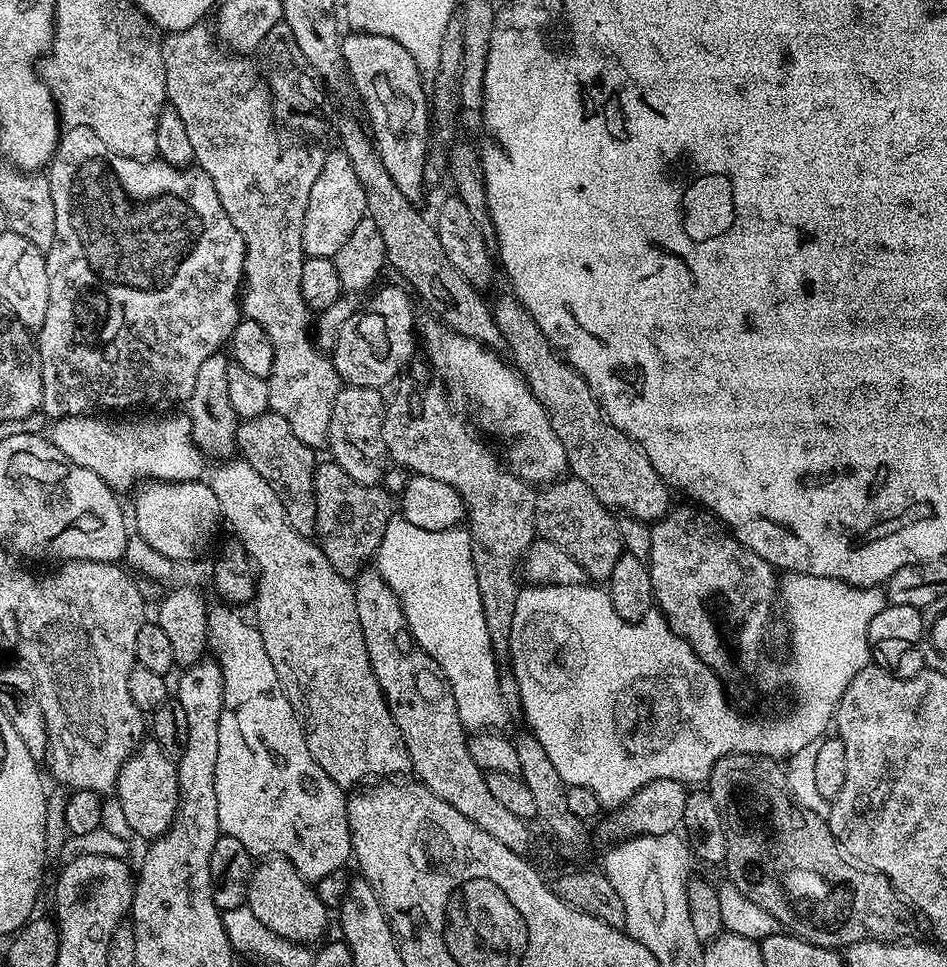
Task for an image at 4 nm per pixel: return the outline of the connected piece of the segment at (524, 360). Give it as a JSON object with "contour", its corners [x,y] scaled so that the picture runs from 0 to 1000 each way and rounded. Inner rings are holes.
{"contour":[[[533,304],[524,311],[521,309],[517,317],[522,325],[522,333],[526,333],[526,341],[532,351],[532,360],[541,366],[540,375],[560,399],[564,412],[568,412],[572,424],[577,424],[581,441],[585,441],[589,457],[593,457],[596,473],[600,476],[600,488],[619,498],[619,503],[627,507],[627,515],[631,515],[631,519],[639,521],[647,531],[667,534],[671,538],[681,540],[698,538],[707,527],[707,520],[705,521],[707,506],[691,486],[691,482],[686,482],[686,474],[682,474],[675,459],[668,457],[661,449],[657,449],[657,445],[653,445],[653,441],[648,441],[642,434],[638,429],[638,423],[627,412],[623,399],[615,391],[615,387],[605,383],[596,369],[583,359],[583,355],[568,341],[555,316],[551,316],[544,306]]]}

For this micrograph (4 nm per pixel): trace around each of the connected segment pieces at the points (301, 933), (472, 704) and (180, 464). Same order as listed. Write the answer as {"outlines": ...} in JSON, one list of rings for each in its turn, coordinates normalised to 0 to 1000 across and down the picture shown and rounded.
{"outlines":[[[[288,883],[276,888],[266,899],[261,937],[282,962],[304,973],[325,978],[329,976],[328,972],[337,973],[337,968],[346,960],[346,939],[329,918],[333,917],[302,886]]],[[[415,532],[412,540],[408,540],[408,552],[403,552],[403,565],[395,576],[395,587],[422,619],[431,653],[441,669],[454,676],[469,694],[479,714],[479,726],[491,754],[523,754],[524,735],[530,732],[525,675],[513,651],[505,598],[501,598],[498,557],[493,545],[445,548],[429,540],[427,534]]],[[[94,428],[91,430],[71,430],[64,434],[55,434],[55,447],[53,454],[55,459],[74,478],[82,482],[91,482],[91,486],[99,486],[112,503],[116,503],[119,509],[131,511],[134,505],[143,506],[149,498],[171,496],[180,499],[196,499],[201,496],[210,497],[216,491],[216,473],[213,471],[207,458],[203,455],[203,442],[197,428],[190,430],[148,430],[145,434],[109,434],[109,429]]]]}

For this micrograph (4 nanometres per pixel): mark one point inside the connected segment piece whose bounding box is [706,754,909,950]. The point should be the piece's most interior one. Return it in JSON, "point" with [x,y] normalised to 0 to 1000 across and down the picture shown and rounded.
{"point":[828,886]}

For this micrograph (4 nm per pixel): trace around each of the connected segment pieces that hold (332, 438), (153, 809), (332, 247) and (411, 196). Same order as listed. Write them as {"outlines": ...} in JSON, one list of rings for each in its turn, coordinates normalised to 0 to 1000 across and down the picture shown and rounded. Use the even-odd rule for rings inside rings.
{"outlines":[[[[363,399],[360,400],[357,412],[353,412],[353,424],[348,424],[348,445],[346,446],[344,467],[351,471],[347,472],[350,479],[361,482],[361,486],[365,486],[365,490],[370,490],[370,494],[374,494],[374,498],[400,502],[412,483],[410,462],[405,452],[405,428],[408,425],[405,408],[407,406],[399,401]]],[[[159,763],[153,764],[127,794],[120,823],[127,826],[127,840],[135,856],[152,871],[159,871],[177,861],[188,838],[188,800],[182,786]]],[[[362,155],[347,156],[340,168],[340,177],[332,192],[327,192],[327,205],[323,209],[323,225],[319,225],[319,254],[322,266],[353,267],[357,259],[370,246],[374,234],[382,230],[389,214],[386,213],[386,196],[382,196],[382,188],[378,188],[378,180],[374,180],[374,172],[370,172],[370,163],[365,163]]],[[[369,32],[359,47],[371,90],[376,90],[384,107],[391,141],[403,163],[403,172],[408,172],[408,180],[416,184],[420,196],[424,196],[431,207],[447,208],[450,203],[448,176],[454,160],[454,99],[437,60],[433,60],[429,48],[403,35]]]]}

